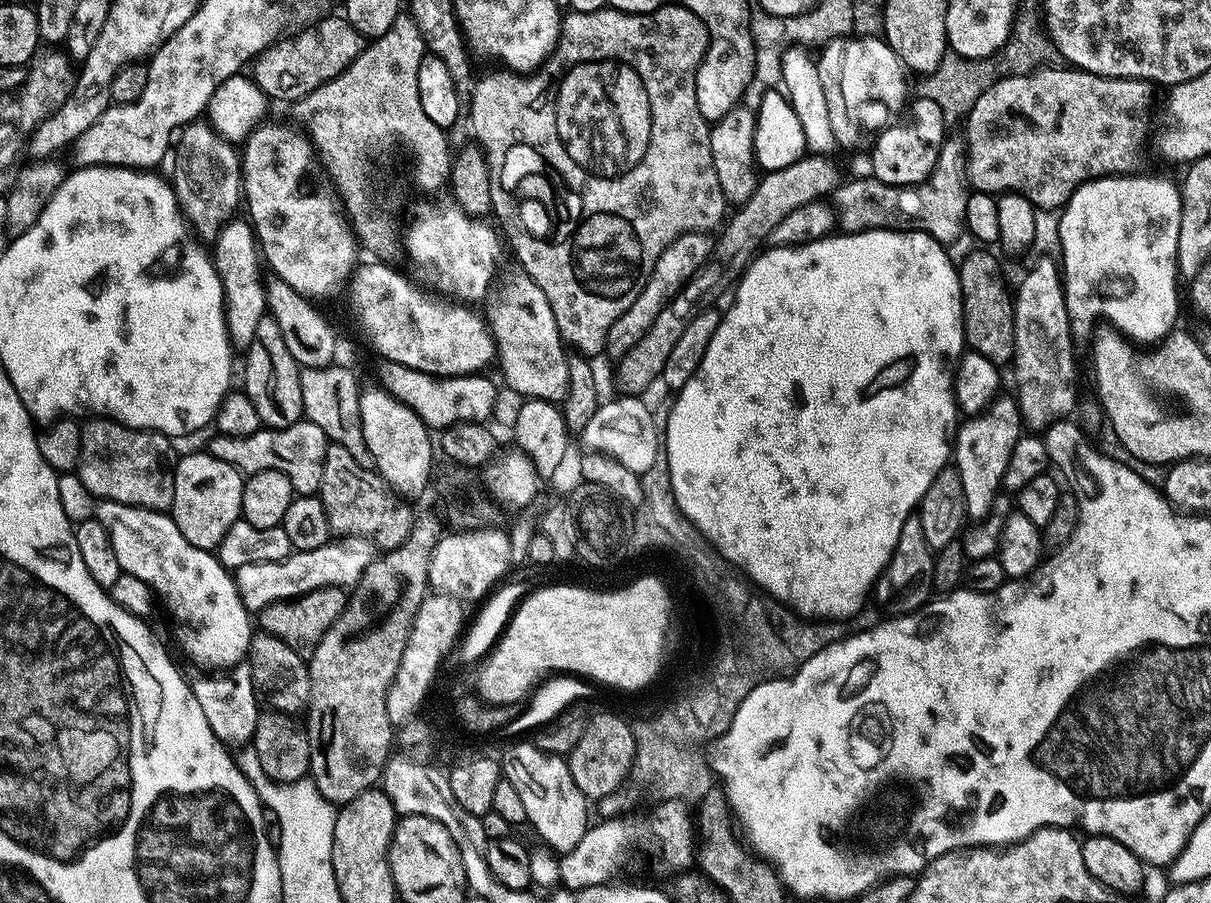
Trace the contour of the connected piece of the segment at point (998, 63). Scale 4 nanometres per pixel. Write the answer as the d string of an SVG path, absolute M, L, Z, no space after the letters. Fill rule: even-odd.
M1024 24L1021 28L1019 25L1014 38L1009 39L1001 51L996 52L993 56L988 56L985 60L966 60L963 56L959 56L957 52L948 50L938 68L927 77L928 90L926 90L926 96L933 99L941 107L945 121L952 122L956 119L959 121L961 118L967 117L972 104L992 84L1006 79L1013 73L1017 76L1026 76L1047 64L1060 66L1064 63L1063 54L1047 35L1041 34L1039 36L1032 24Z

